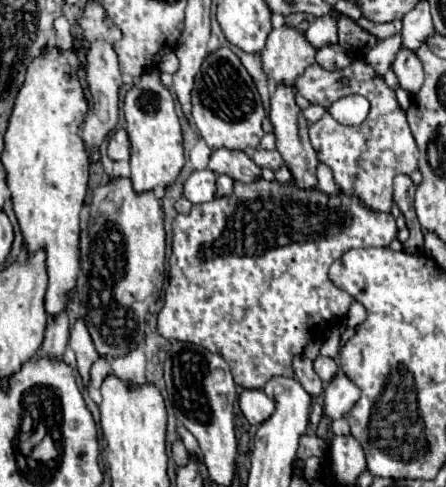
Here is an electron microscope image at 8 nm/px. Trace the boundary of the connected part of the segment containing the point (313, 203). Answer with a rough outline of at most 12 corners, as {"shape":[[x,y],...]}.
{"shape":[[259,180],[173,220],[157,330],[241,388],[353,304],[391,214]]}

